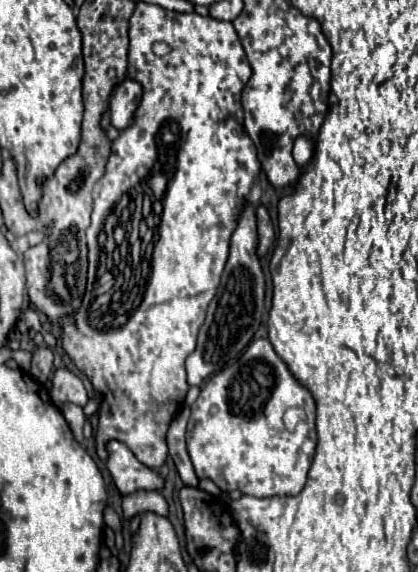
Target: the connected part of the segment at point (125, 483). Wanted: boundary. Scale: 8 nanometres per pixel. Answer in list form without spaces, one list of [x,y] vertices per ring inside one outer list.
[[[112,439],[106,443],[106,451],[108,451],[106,461],[108,471],[112,473],[114,483],[122,495],[134,493],[138,489],[152,489],[152,491],[162,489],[164,481],[152,469],[142,465],[124,443]]]

